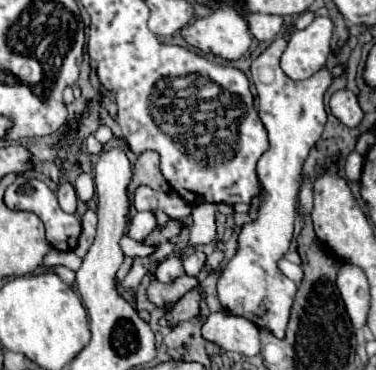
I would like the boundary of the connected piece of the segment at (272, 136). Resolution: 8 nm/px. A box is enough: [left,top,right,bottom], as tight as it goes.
[216,35,344,339]

